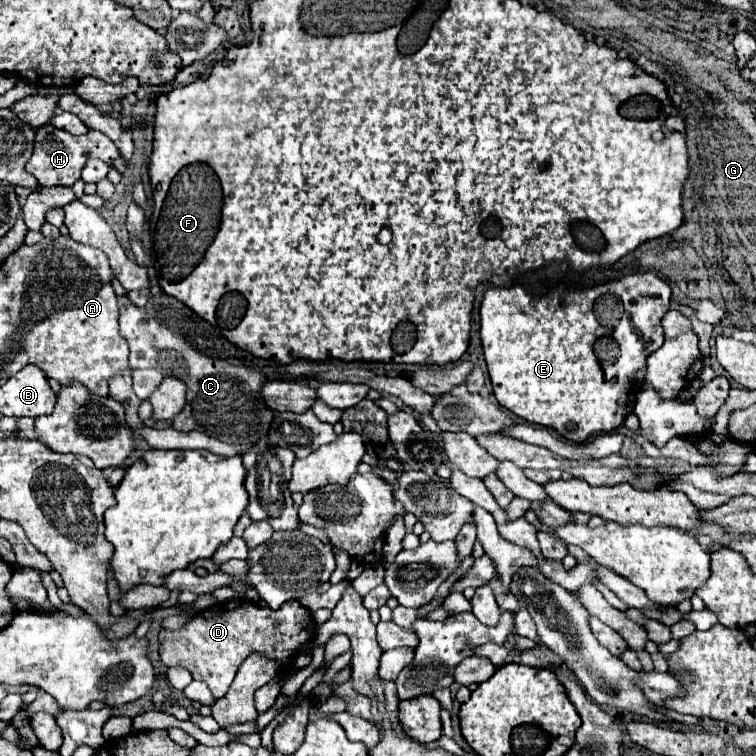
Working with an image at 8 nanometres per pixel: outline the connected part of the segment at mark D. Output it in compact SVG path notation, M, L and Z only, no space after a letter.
M233 599L227 603L217 603L201 611L199 615L193 615L177 631L161 629L159 655L167 667L181 665L189 669L195 679L201 677L211 689L213 697L221 699L227 695L241 663L251 653L261 653L267 659L277 661L279 671L289 669L297 651L301 651L315 639L315 631L317 623L313 619L313 613L299 601L287 601L277 611L271 611L251 601Z

